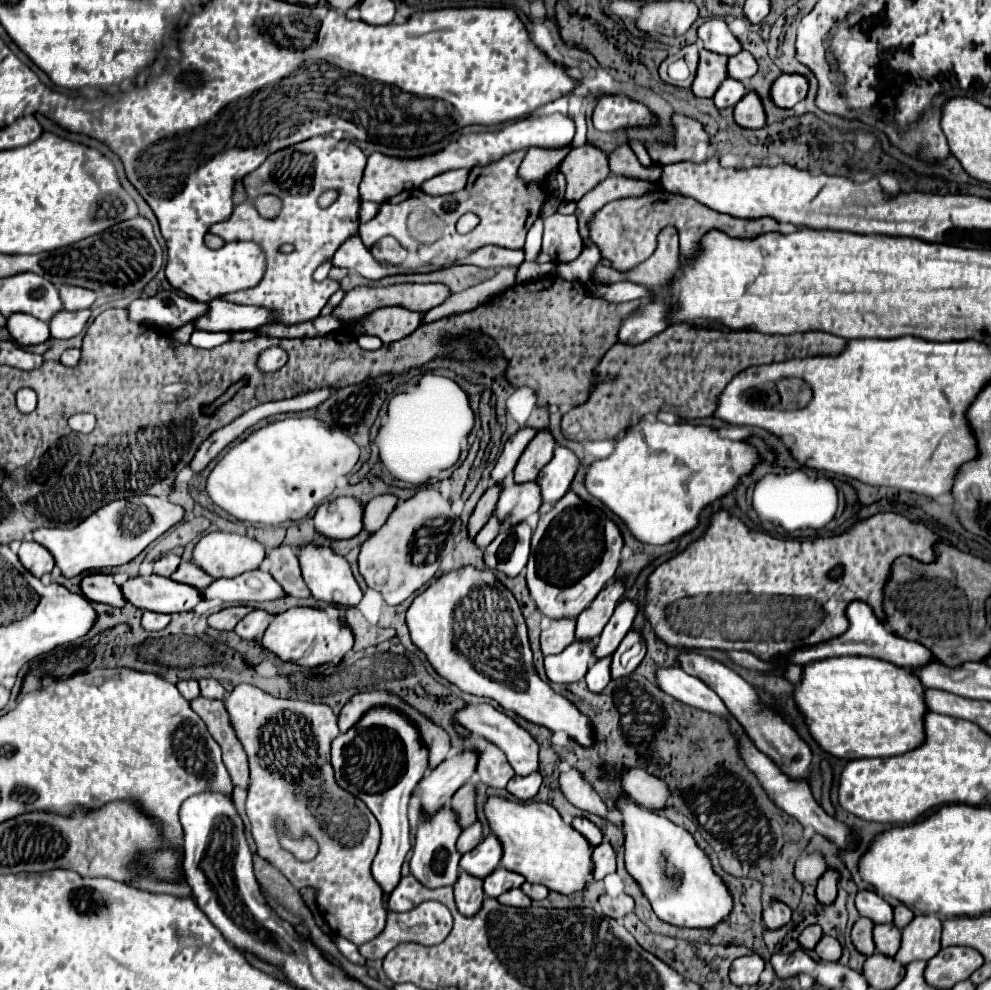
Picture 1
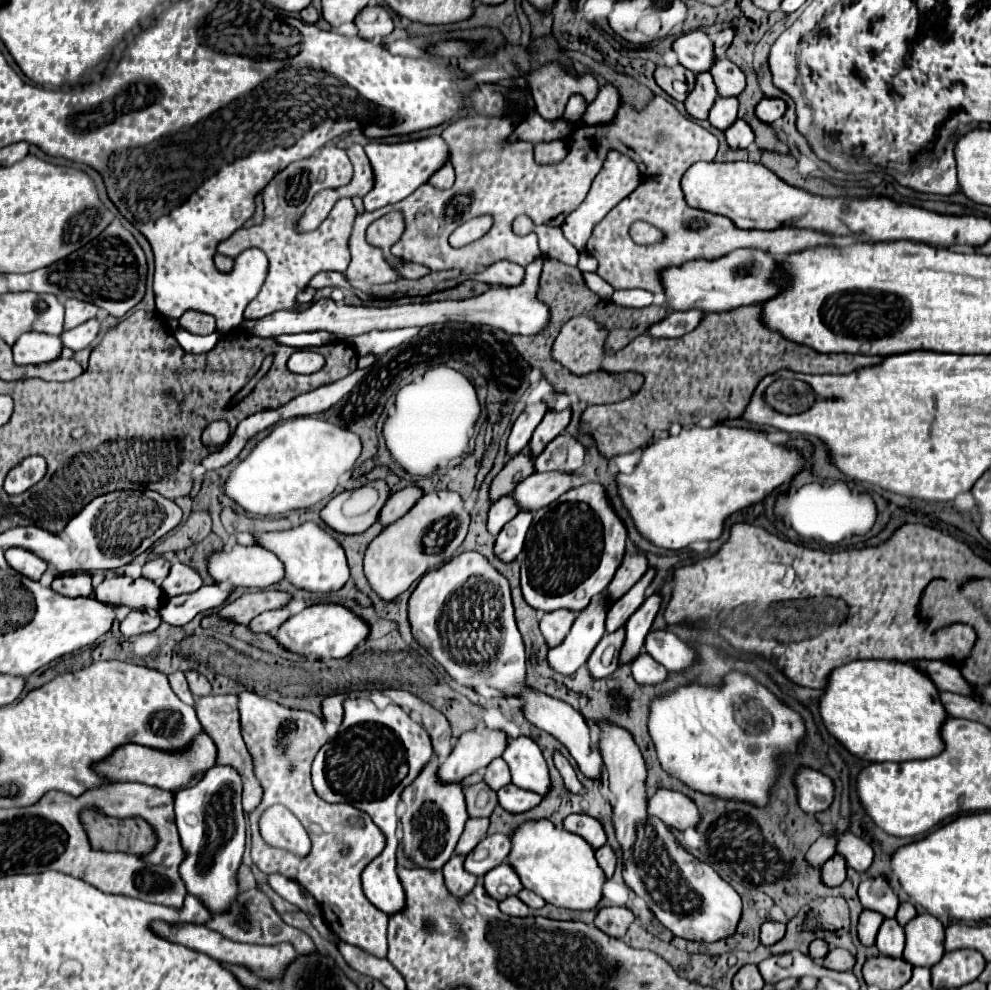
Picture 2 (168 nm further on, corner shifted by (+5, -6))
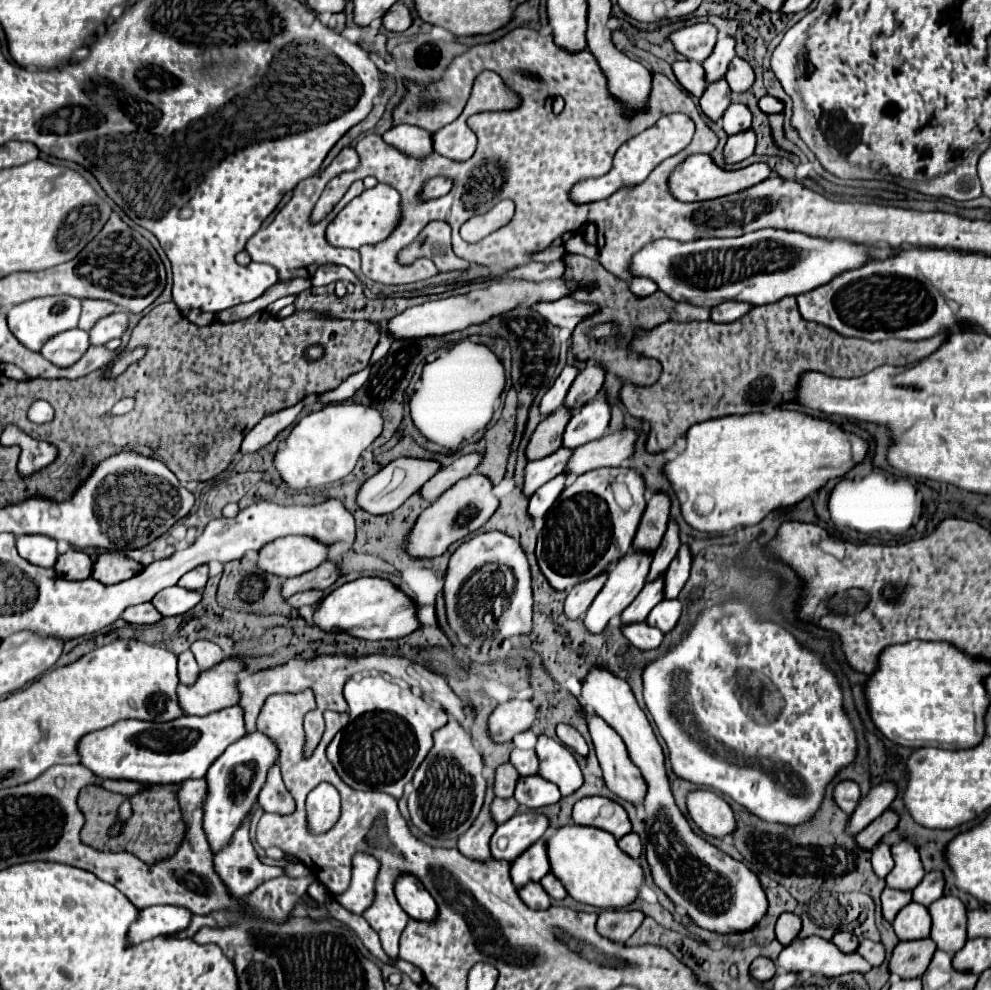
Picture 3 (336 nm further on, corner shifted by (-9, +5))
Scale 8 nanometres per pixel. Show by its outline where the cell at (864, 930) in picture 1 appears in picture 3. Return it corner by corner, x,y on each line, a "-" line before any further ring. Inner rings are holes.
884,889
882,891
882,917
886,921
894,921
894,917
898,915
898,911
908,905
912,901
912,893
902,893
902,891
892,891
892,889

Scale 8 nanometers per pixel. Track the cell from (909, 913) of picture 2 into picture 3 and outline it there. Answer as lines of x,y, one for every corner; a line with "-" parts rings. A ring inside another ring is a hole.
936,871
926,873
924,879
920,881
920,885
912,891
912,901
928,907
932,901
942,897
942,889
944,889
942,873
936,873

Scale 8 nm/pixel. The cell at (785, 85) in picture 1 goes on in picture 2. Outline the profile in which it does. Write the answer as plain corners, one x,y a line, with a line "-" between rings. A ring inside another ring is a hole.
764,98
760,100
760,104
756,106
756,118
764,124
772,124
774,120
782,118
782,114
786,112
786,104
780,98

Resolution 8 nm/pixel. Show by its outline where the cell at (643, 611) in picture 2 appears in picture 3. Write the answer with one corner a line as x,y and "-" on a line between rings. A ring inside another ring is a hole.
682,545
676,559
670,563
670,567
664,575
664,599
676,599
678,597
684,583
688,581
690,567
692,567
690,549
686,545

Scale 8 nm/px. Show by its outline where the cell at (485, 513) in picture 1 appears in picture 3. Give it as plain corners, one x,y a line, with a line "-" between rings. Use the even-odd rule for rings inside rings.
560,409
554,415
548,415
548,419
542,419
542,423
532,433
528,447
526,447
526,459
536,461
552,455
556,449
560,449
560,435
564,433
564,423
572,417
572,411

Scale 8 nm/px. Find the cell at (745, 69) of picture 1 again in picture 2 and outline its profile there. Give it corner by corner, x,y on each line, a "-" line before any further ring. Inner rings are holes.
726,58
714,62
714,66
710,68
710,74
712,74
714,84
718,88
718,94
722,98
726,98
726,96
738,96
744,90
744,86
746,86
744,72
736,64
726,60

